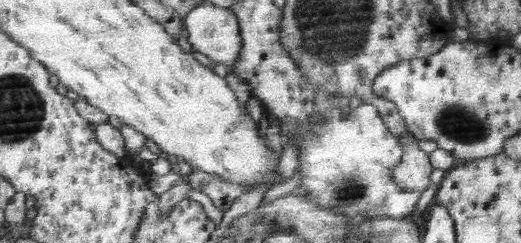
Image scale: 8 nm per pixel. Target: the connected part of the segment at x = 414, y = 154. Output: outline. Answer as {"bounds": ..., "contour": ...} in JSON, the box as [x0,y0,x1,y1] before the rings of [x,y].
{"bounds":[393,133,433,193],"contour":[[[411,133],[401,138],[404,158],[399,166],[393,167],[394,179],[407,191],[423,193],[431,185],[433,166],[430,154],[419,147],[418,139]]]}

